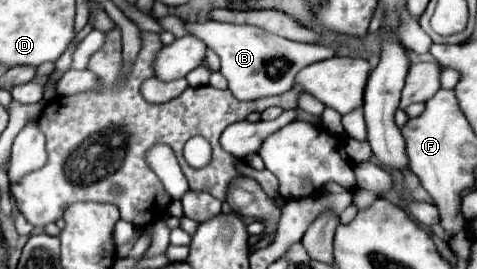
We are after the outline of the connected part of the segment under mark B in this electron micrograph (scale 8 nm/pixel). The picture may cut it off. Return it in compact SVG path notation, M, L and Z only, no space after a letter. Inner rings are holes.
M204 22L204 24L186 24L190 34L206 42L220 56L220 72L228 78L228 88L238 100L256 100L262 96L274 96L288 92L294 86L294 76L300 68L336 56L336 50L326 44L308 44L294 42L270 32L262 32L254 26L238 26L226 22Z

